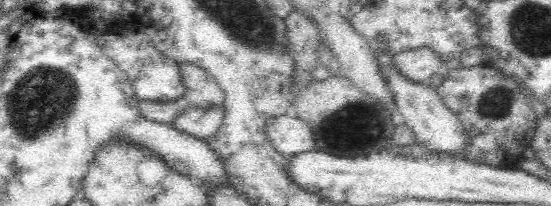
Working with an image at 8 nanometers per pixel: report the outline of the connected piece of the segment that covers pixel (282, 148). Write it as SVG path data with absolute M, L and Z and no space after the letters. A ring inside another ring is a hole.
M291 112L271 118L266 122L265 131L275 150L288 158L315 148L311 127Z

